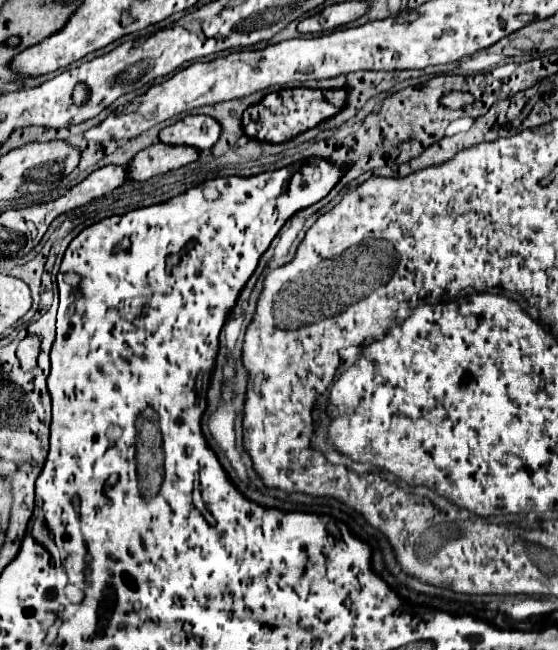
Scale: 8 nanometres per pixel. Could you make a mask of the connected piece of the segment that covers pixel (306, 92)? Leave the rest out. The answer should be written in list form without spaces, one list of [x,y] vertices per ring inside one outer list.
[[[305,87],[281,89],[281,91],[265,95],[263,101],[251,105],[251,109],[247,109],[243,113],[243,117],[241,117],[243,131],[249,137],[259,139],[263,143],[283,143],[283,141],[289,141],[289,139],[297,137],[299,133],[319,125],[323,119],[329,119],[335,113],[339,113],[345,107],[345,99],[347,99],[345,89],[327,89],[327,91],[305,89]]]

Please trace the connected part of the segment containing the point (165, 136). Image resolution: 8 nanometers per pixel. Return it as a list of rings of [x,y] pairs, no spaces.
[[[187,115],[185,119],[165,127],[159,133],[159,141],[167,145],[189,145],[199,151],[211,149],[221,135],[221,127],[213,117]]]

